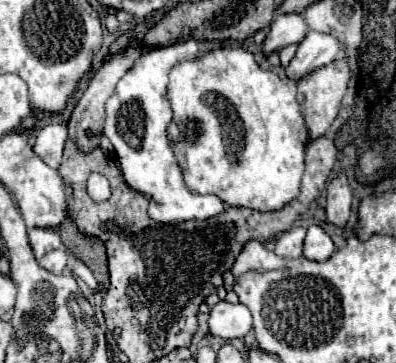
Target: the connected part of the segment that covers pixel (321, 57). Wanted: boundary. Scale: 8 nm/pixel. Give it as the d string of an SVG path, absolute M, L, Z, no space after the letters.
M311 30L299 44L299 50L285 72L289 78L299 80L311 70L331 64L335 58L339 58L343 50L345 50L345 44L339 38L327 36L325 32Z

